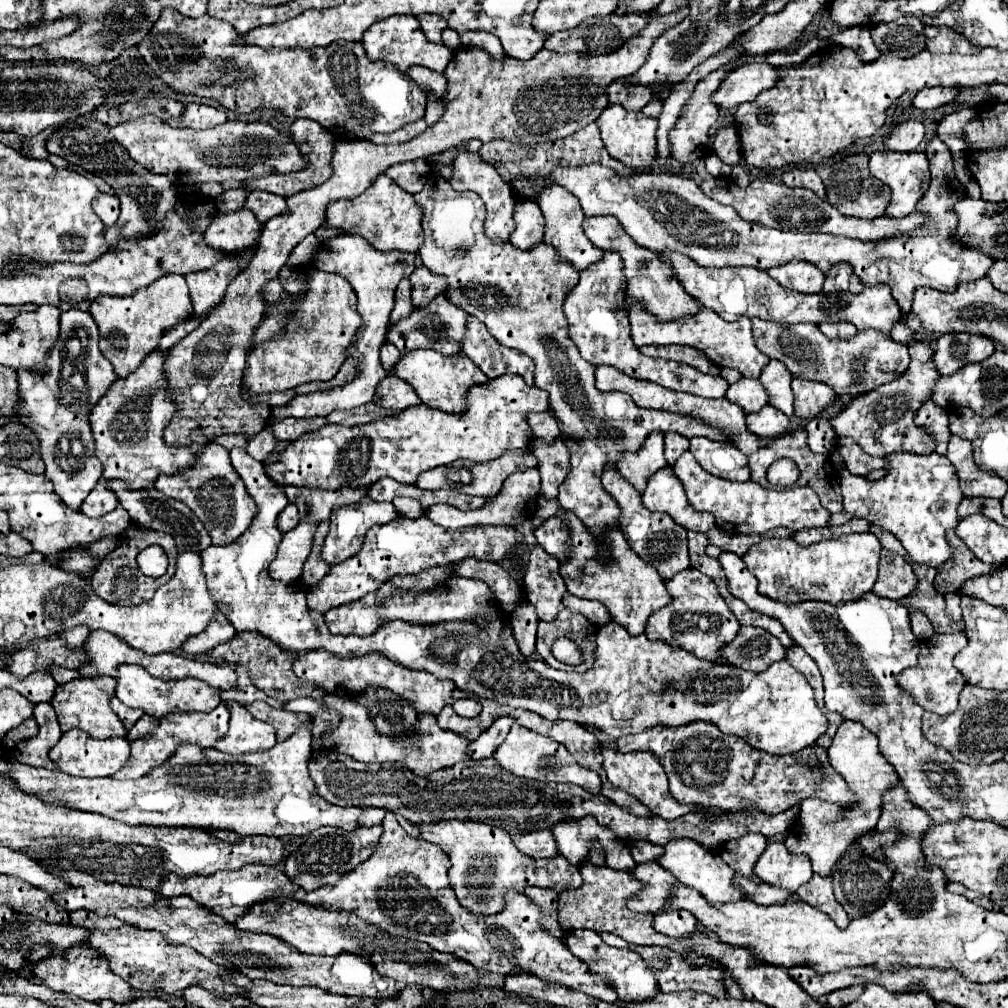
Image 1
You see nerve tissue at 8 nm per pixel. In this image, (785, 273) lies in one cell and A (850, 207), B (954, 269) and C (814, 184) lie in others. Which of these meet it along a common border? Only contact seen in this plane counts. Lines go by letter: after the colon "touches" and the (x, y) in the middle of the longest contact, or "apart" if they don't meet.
A: apart
B: touches (801, 260)
C: apart

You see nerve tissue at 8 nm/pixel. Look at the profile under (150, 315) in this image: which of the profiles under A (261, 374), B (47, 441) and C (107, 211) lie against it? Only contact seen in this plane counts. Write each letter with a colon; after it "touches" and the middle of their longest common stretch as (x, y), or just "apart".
A: apart
B: touches (98, 344)
C: apart

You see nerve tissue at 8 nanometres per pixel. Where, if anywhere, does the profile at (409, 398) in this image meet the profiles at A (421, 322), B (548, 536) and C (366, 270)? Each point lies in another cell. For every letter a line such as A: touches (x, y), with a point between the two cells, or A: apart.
A: apart
B: apart
C: touches (376, 387)

